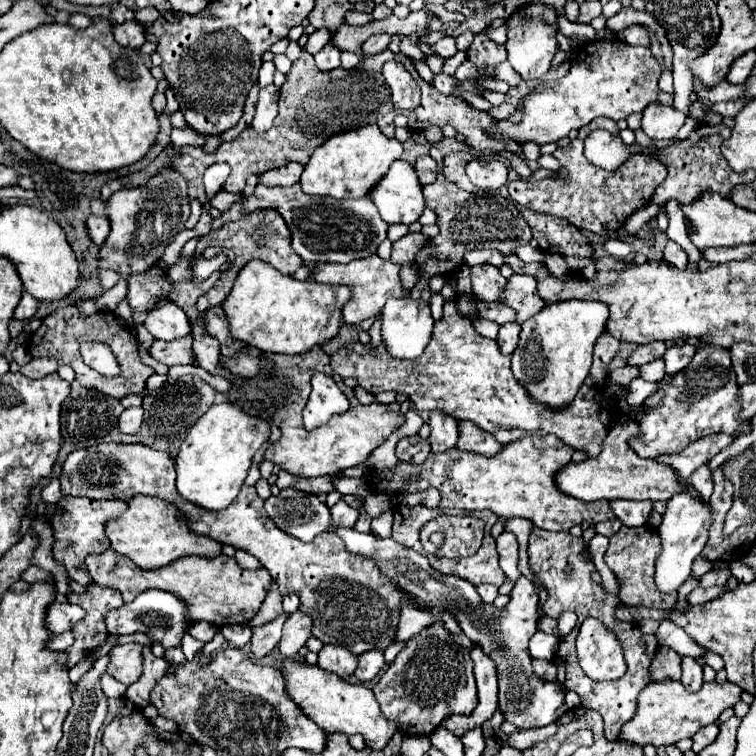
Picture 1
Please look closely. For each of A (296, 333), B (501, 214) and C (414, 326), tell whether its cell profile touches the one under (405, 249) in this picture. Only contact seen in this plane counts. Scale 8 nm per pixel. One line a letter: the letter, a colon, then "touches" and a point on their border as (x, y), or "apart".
A: apart
B: touches (418, 251)
C: apart

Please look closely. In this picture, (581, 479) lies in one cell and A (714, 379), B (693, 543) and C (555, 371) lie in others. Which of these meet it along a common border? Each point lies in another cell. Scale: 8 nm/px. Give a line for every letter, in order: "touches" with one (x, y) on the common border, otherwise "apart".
A: touches (634, 450)
B: touches (674, 494)
C: apart

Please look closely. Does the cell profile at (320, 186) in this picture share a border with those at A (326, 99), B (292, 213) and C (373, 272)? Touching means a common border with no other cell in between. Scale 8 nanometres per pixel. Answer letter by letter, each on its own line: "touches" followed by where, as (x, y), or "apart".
A: touches (349, 130)
B: touches (328, 195)
C: apart

